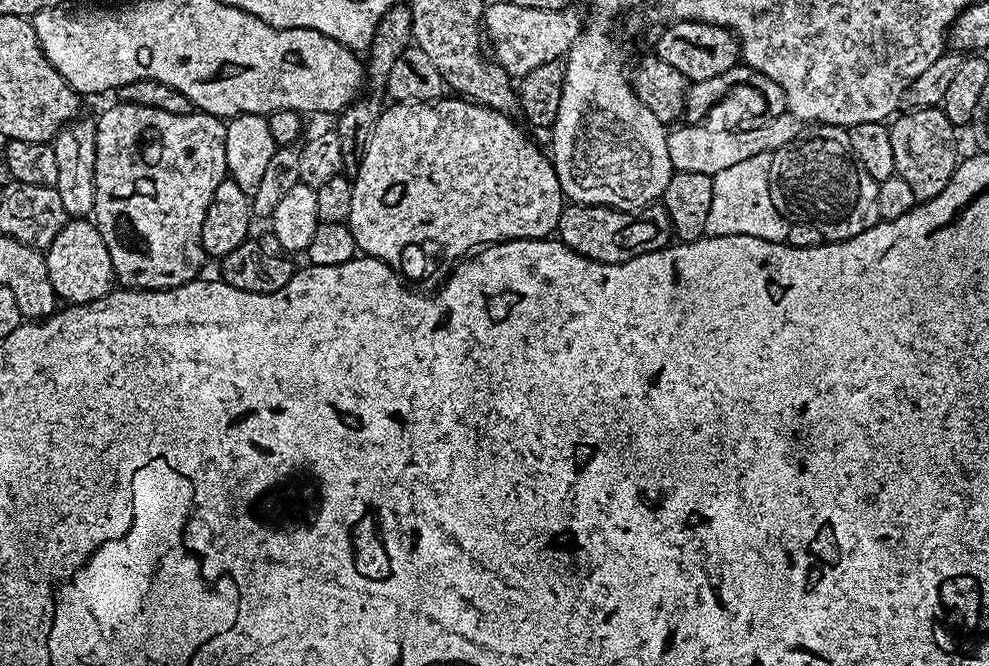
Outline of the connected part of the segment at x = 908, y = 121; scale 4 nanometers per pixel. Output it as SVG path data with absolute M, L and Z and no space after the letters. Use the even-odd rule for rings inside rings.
M943 107L917 108L895 117L896 125L890 128L890 146L894 146L894 166L896 175L906 180L910 190L914 190L917 201L923 202L942 194L946 182L956 172L957 129L948 121ZM900 116L900 117L899 117Z

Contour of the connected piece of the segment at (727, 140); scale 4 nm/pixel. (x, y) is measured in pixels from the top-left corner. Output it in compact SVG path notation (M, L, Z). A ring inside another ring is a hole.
M785 112L758 128L742 130L712 130L704 126L675 127L668 132L667 150L673 169L678 172L706 173L714 176L737 162L756 157L760 153L773 153L795 143L804 133L805 123L796 115Z

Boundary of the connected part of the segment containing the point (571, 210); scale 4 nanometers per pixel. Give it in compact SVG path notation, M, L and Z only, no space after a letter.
M568 202L558 218L555 235L561 244L565 244L579 256L585 256L587 260L596 260L599 264L621 264L646 251L644 224L636 219L640 218L616 208Z

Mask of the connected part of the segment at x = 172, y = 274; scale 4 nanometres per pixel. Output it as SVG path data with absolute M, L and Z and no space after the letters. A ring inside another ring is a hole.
M113 103L113 108L108 108L101 114L100 120L95 121L96 125L96 161L94 162L94 206L91 215L94 217L96 228L102 234L102 242L106 242L106 250L110 250L110 262L114 262L116 280L124 288L177 288L183 284L189 284L192 280L201 275L200 267L206 261L206 253L202 246L202 222L206 222L206 210L210 210L210 198L214 198L214 190L218 190L218 182L222 182L228 176L228 163L226 162L226 124L219 116L211 116L208 112L193 110L190 114L170 114L166 110L158 110L150 106L134 106L133 104Z

